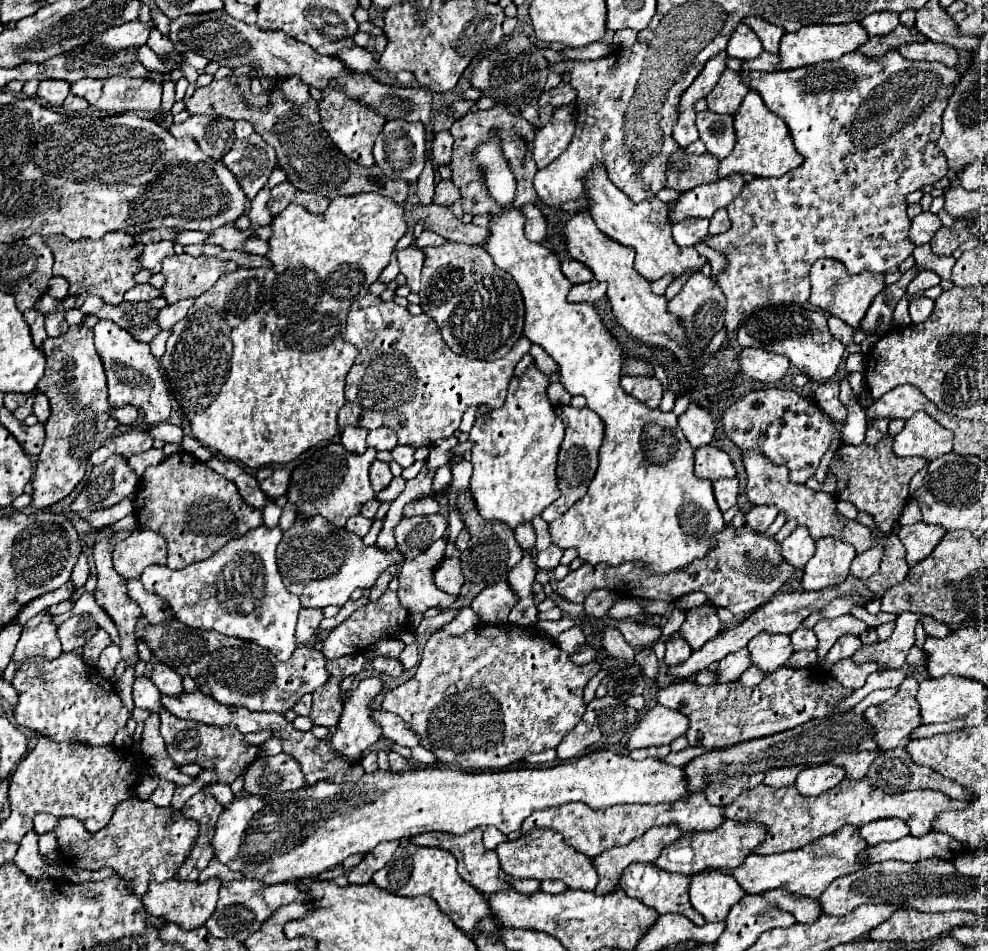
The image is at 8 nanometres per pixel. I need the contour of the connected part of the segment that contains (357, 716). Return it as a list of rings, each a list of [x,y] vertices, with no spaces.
[[[368,677],[358,683],[350,701],[344,705],[338,727],[332,735],[332,747],[338,755],[346,759],[358,759],[374,745],[382,733],[380,727],[370,717],[370,699],[382,691],[380,677]]]

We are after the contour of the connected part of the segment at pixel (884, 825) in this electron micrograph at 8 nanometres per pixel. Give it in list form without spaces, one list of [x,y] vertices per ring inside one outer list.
[[[882,819],[882,821],[872,821],[866,823],[864,827],[858,829],[860,837],[868,845],[878,845],[882,841],[898,841],[910,833],[908,825],[898,819]]]

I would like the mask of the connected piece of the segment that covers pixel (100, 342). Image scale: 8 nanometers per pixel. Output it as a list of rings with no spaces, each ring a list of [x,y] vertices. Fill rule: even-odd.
[[[100,319],[94,327],[94,345],[102,359],[106,379],[108,379],[108,401],[112,407],[124,407],[134,405],[138,409],[144,409],[144,421],[146,423],[162,423],[170,415],[170,395],[164,383],[164,373],[156,361],[156,357],[150,353],[148,343],[136,341],[128,331],[118,327],[116,323],[110,323],[106,319]]]

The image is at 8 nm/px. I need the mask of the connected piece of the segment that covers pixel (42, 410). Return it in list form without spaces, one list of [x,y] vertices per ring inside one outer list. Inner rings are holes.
[[[36,393],[34,415],[38,417],[38,423],[46,423],[50,417],[50,405],[48,405],[48,397],[44,393]]]

